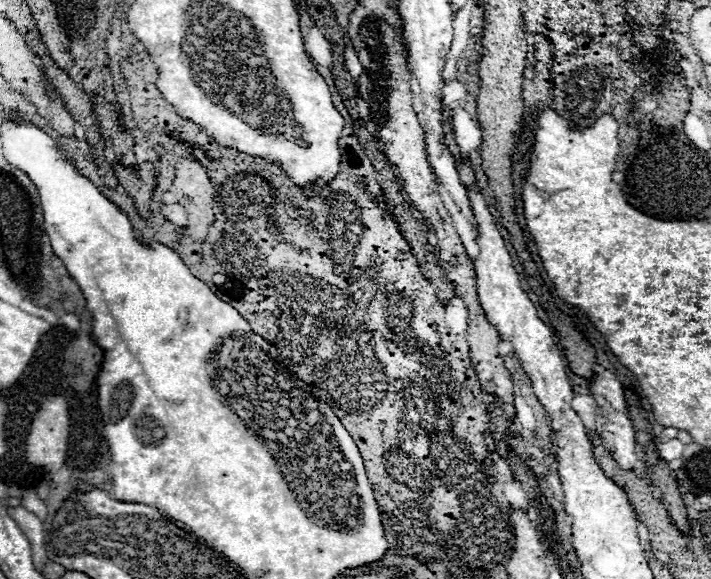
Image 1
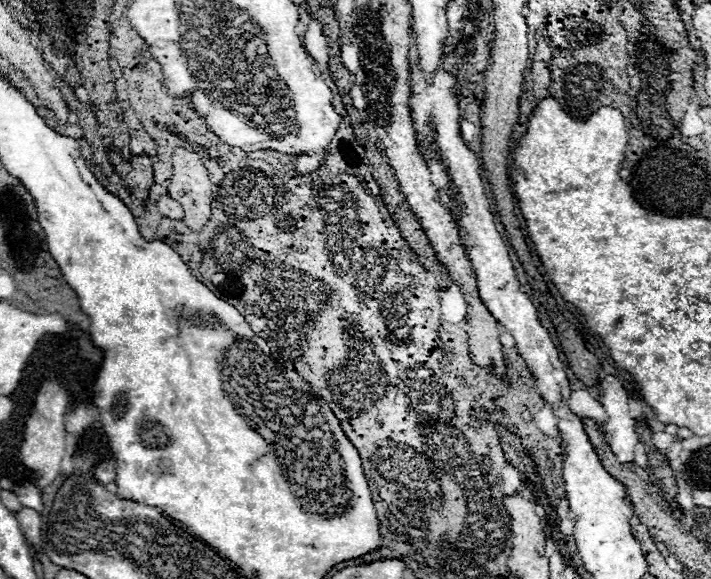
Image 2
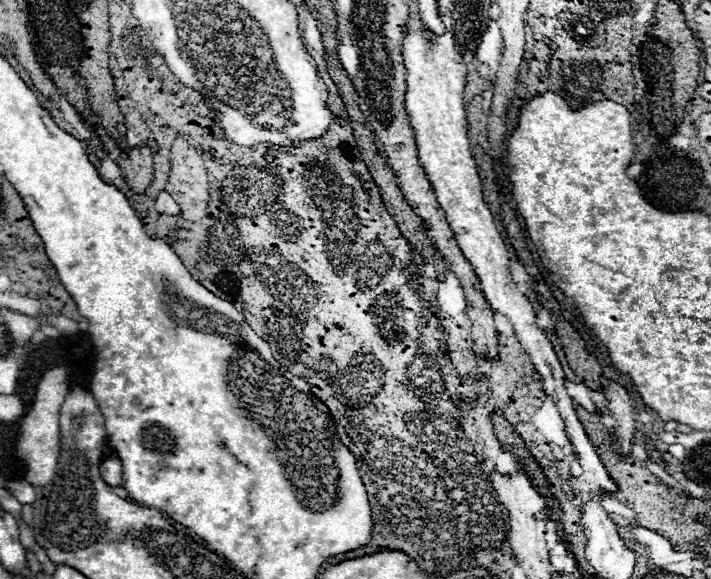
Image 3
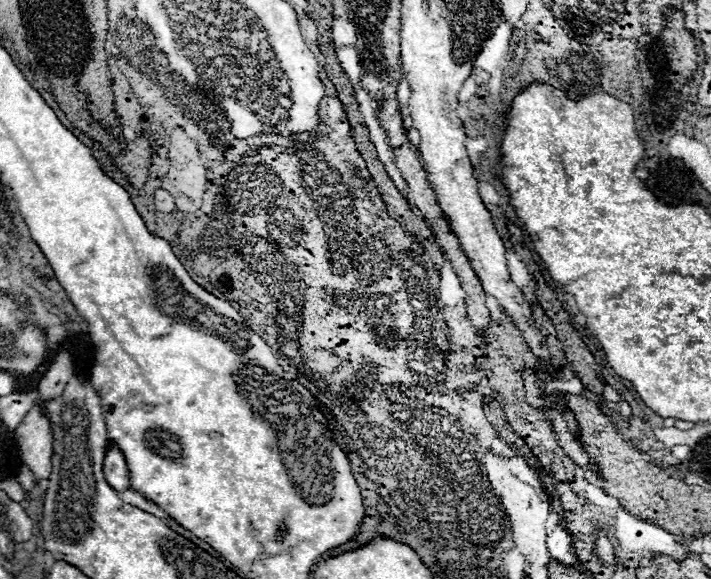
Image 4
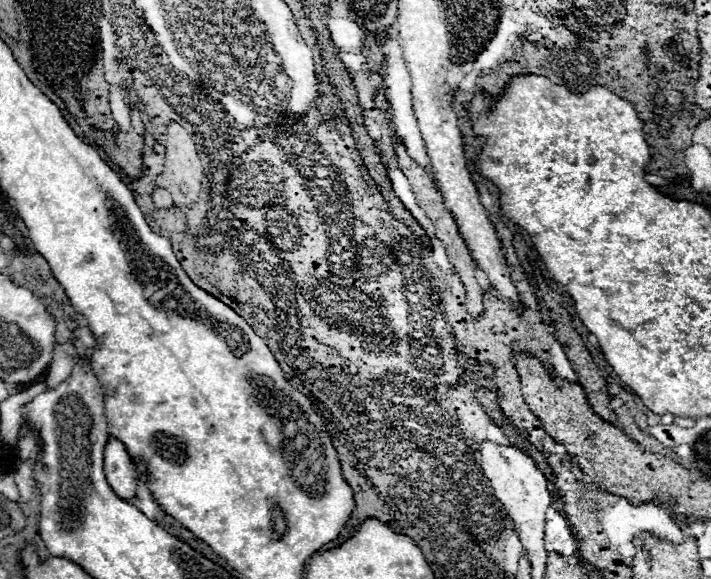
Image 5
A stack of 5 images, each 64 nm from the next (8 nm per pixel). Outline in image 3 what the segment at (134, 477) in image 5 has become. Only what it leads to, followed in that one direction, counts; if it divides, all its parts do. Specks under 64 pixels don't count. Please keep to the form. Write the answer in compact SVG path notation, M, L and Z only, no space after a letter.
M106 458L100 464L100 476L110 486L120 486L122 482L122 464L118 458Z

